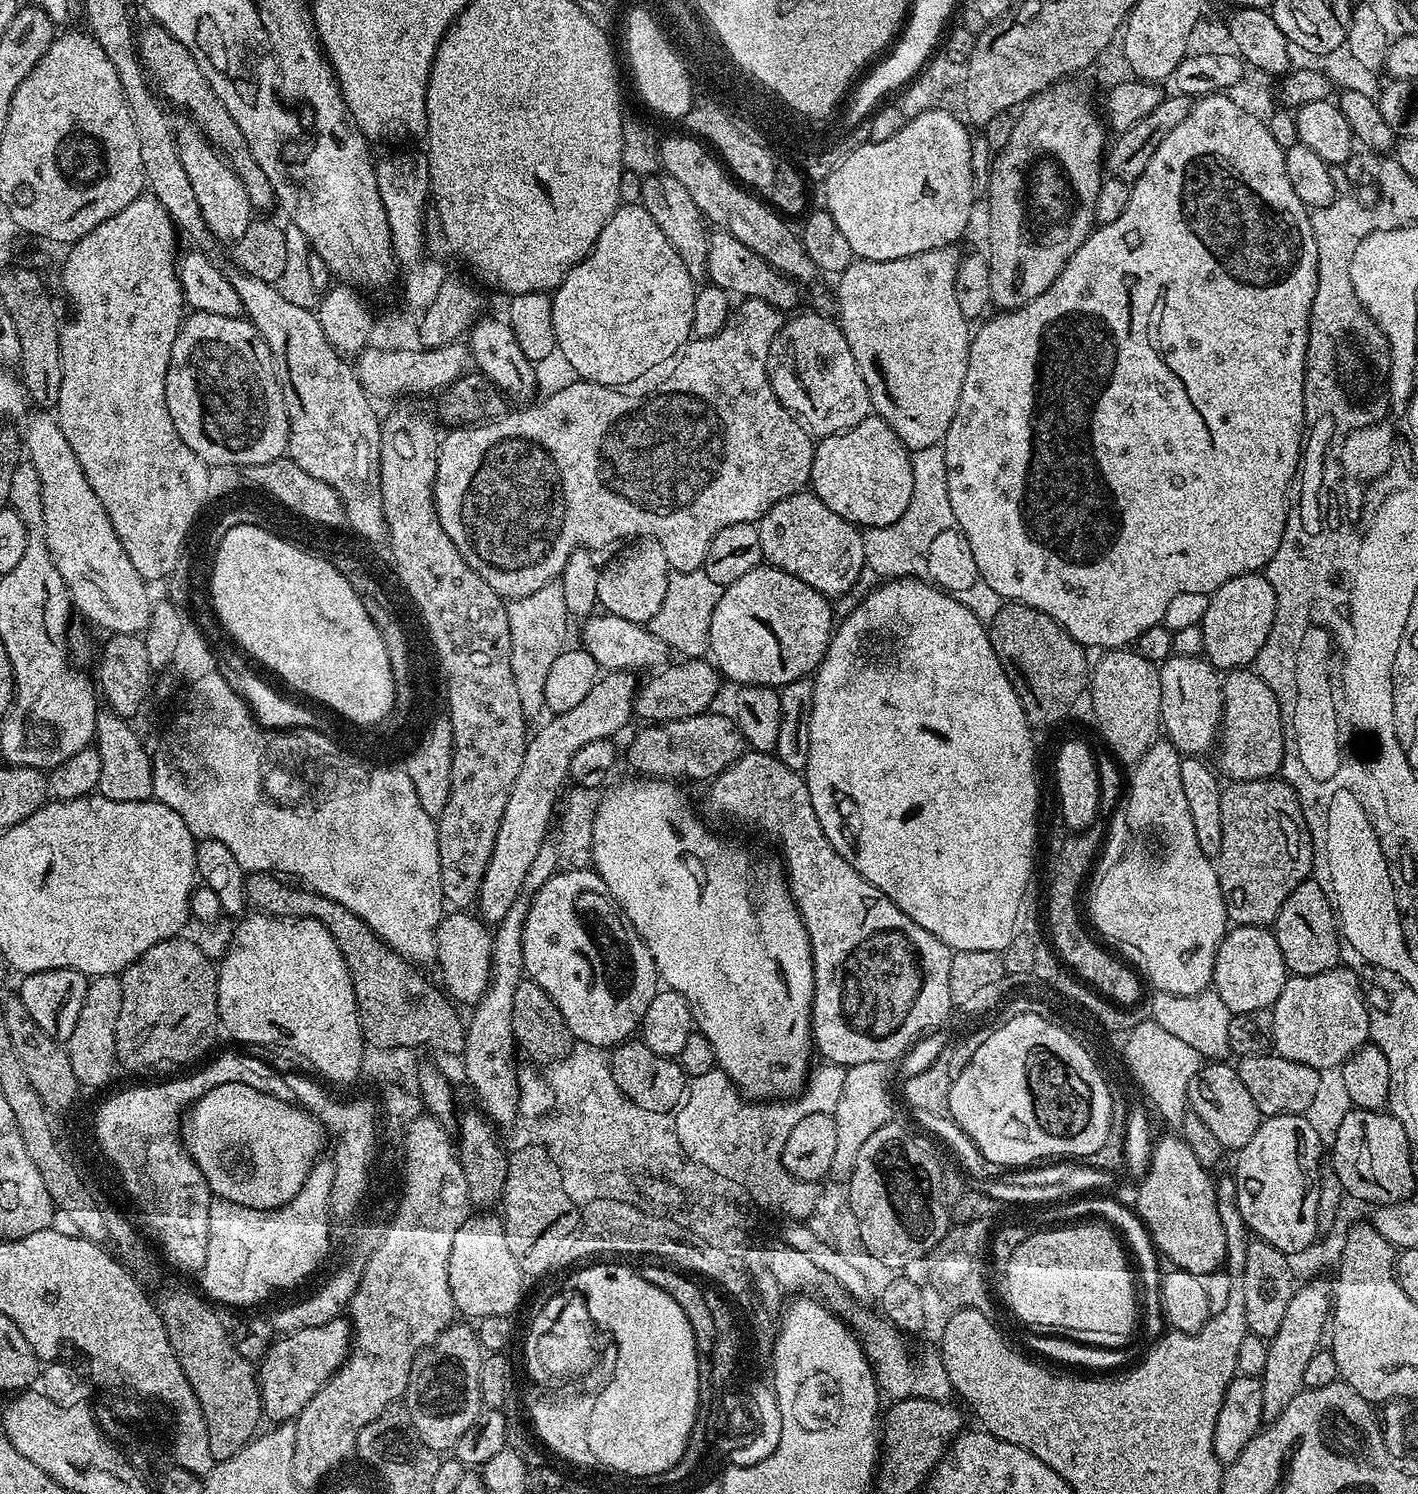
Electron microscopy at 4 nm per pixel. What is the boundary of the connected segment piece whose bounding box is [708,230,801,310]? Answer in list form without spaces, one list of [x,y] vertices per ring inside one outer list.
[[[719,230],[713,231],[708,238],[708,280],[726,289],[729,294],[736,295],[737,292],[740,298],[764,300],[781,310],[794,307],[800,300],[801,289],[793,281],[781,276],[778,270],[754,254],[750,246],[742,246],[738,238]]]

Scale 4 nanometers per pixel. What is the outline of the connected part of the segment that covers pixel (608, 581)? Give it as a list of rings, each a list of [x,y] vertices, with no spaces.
[[[648,537],[638,538],[623,545],[599,569],[596,594],[599,607],[607,614],[624,618],[635,624],[647,624],[662,606],[666,596],[668,575],[671,568],[659,542]]]

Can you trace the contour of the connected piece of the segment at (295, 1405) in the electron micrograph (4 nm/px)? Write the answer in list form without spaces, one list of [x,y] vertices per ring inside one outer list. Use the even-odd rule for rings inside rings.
[[[344,1318],[326,1322],[326,1326],[310,1326],[310,1330],[281,1335],[258,1364],[264,1416],[276,1420],[272,1422],[295,1421],[306,1402],[342,1367],[351,1347],[352,1325]]]

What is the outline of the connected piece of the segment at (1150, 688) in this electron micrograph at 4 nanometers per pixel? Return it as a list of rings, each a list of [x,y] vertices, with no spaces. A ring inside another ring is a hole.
[[[1108,650],[1101,656],[1104,657],[1097,664],[1095,661],[1090,672],[1092,712],[1096,715],[1100,736],[1108,743],[1109,750],[1122,763],[1135,766],[1157,739],[1162,728],[1160,669],[1134,650]]]

